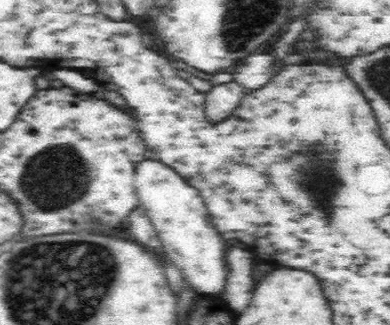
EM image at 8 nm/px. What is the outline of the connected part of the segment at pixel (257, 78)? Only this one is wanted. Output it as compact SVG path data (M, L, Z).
M252 53L246 56L244 60L239 61L236 68L230 69L233 81L249 91L264 88L276 73L272 64L274 60L275 57L272 54Z

